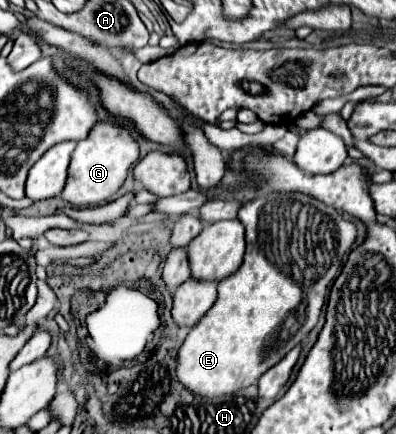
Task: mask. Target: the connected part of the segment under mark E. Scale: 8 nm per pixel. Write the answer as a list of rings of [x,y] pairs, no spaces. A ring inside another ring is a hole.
[[[268,193],[268,195],[262,195],[258,199],[254,199],[252,203],[244,203],[240,213],[238,213],[238,219],[244,223],[246,227],[246,255],[244,255],[244,263],[240,265],[240,269],[232,275],[232,277],[226,277],[224,281],[218,283],[218,299],[216,303],[208,309],[208,313],[190,329],[184,345],[180,347],[180,353],[178,353],[178,379],[184,387],[188,387],[194,395],[200,395],[200,397],[214,397],[214,395],[228,395],[228,393],[234,393],[238,389],[244,389],[252,383],[256,383],[270,367],[274,367],[292,347],[296,347],[310,331],[312,327],[318,323],[318,317],[320,317],[320,311],[324,307],[324,301],[326,301],[326,295],[334,283],[334,279],[338,277],[338,273],[342,271],[344,267],[344,261],[348,259],[350,251],[354,249],[354,241],[356,241],[356,235],[358,235],[358,229],[352,221],[346,221],[342,219],[340,213],[336,213],[332,207],[326,207],[322,205],[320,201],[304,195],[304,193]],[[298,279],[306,279],[306,291],[304,287],[298,283]]]

